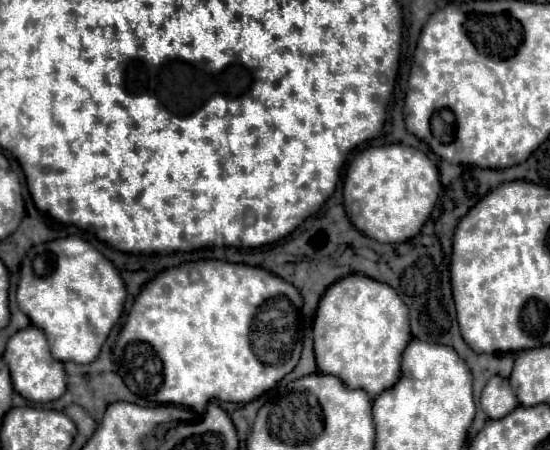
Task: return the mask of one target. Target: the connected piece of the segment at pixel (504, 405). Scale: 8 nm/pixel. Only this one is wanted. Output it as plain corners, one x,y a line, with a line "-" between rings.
491,377
481,393
481,407
483,411
491,417
491,419
499,419
505,417
507,413
511,413
511,409
515,409
517,397
509,385
507,379
503,377

